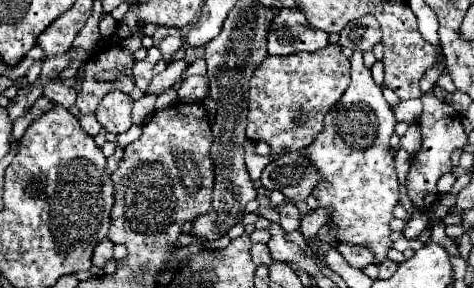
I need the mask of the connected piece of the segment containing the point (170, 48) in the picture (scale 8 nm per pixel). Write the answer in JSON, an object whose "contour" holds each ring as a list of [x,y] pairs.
{"contour":[[[158,27],[156,33],[152,35],[154,45],[164,55],[164,61],[170,61],[170,57],[182,47],[182,43],[184,43],[182,37],[184,37],[182,29],[176,29],[176,27]]]}

